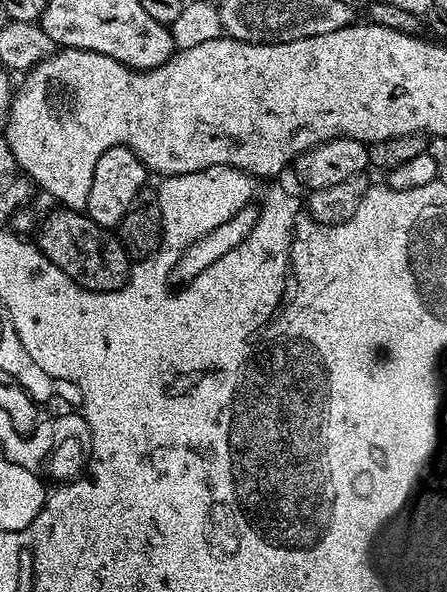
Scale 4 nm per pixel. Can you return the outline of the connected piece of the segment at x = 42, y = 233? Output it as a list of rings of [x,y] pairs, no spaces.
[[[64,206],[54,209],[46,214],[35,235],[41,253],[88,292],[114,292],[122,288],[129,278],[131,257],[120,239],[112,231],[100,228],[85,212],[75,212]]]

